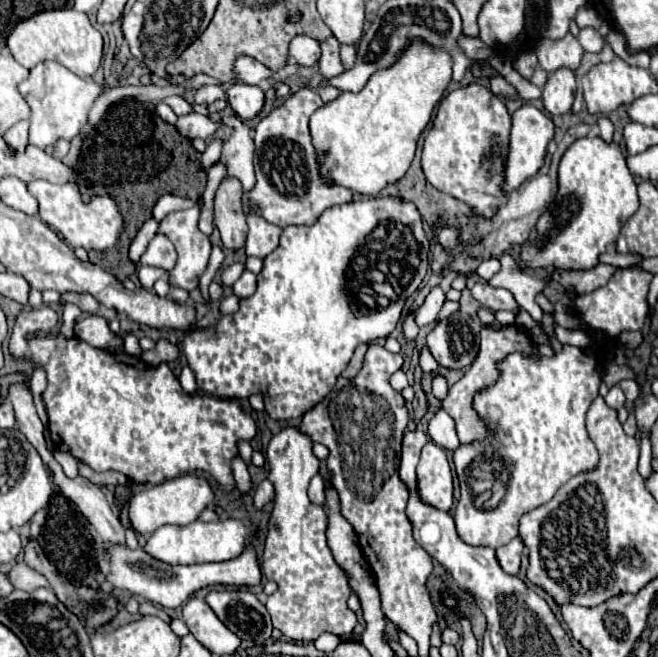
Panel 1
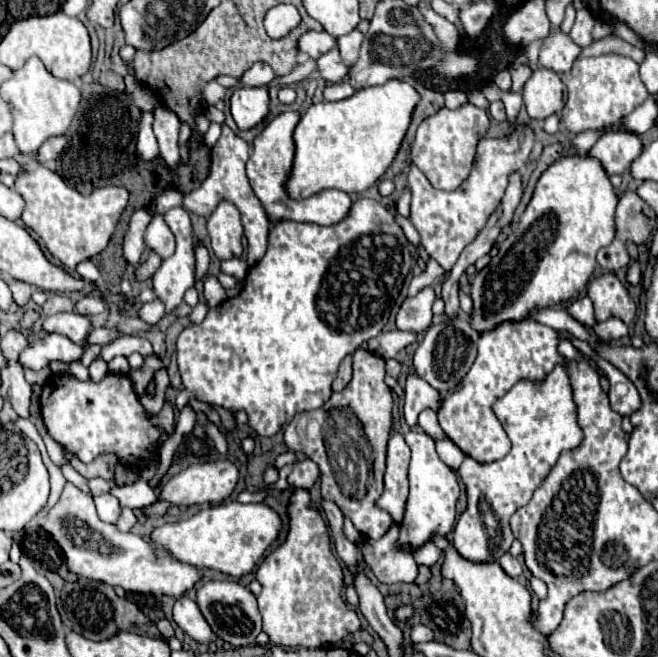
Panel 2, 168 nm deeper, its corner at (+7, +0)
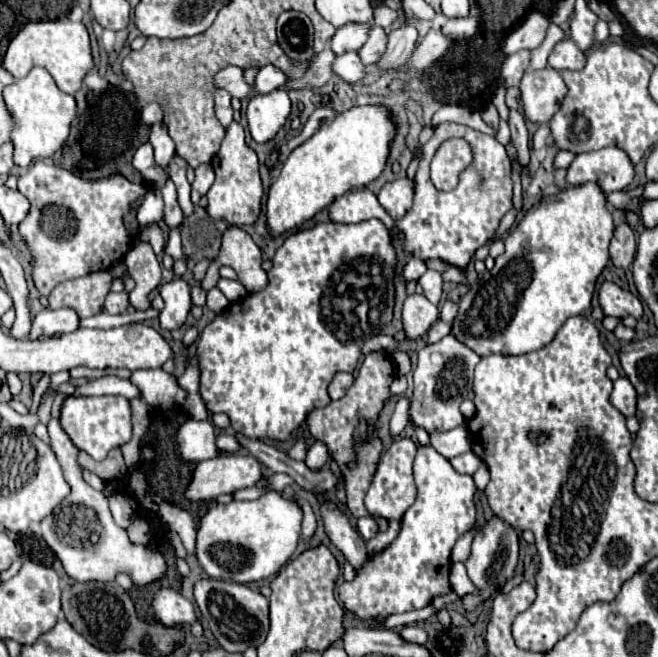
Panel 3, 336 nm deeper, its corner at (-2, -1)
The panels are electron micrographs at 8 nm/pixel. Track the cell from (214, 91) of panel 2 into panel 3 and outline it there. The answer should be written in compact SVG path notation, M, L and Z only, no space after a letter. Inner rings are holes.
M228 66L216 74L216 86L228 90L234 98L246 98L252 90L250 84L244 82L244 70L236 66Z

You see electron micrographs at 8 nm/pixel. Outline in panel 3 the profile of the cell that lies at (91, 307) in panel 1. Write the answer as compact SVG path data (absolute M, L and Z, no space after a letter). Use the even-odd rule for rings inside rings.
M122 290L122 292L110 292L108 296L106 296L106 302L104 302L104 310L108 312L108 314L122 314L122 312L126 312L126 308L128 308L128 292L126 290Z

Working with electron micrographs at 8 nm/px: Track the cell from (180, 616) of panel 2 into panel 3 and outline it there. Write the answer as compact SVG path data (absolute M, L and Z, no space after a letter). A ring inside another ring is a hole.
M160 588L154 594L152 612L164 626L186 626L196 622L192 602L174 588Z

